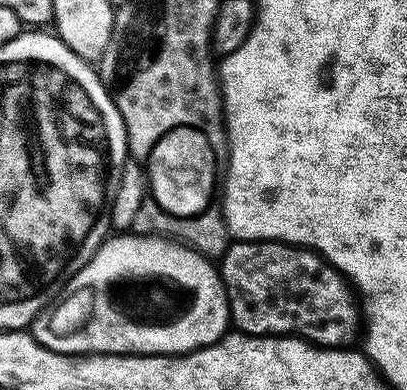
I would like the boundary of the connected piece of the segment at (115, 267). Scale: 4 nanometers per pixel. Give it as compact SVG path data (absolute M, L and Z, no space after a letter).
M123 232L119 238L108 237L103 245L95 251L93 260L77 272L77 276L69 279L69 289L50 308L42 310L29 327L29 333L42 346L58 354L72 356L90 356L92 354L189 354L192 350L200 350L218 342L229 330L229 311L227 308L227 290L216 263L198 254L196 250L183 245L180 241L170 240L165 236L150 236Z

